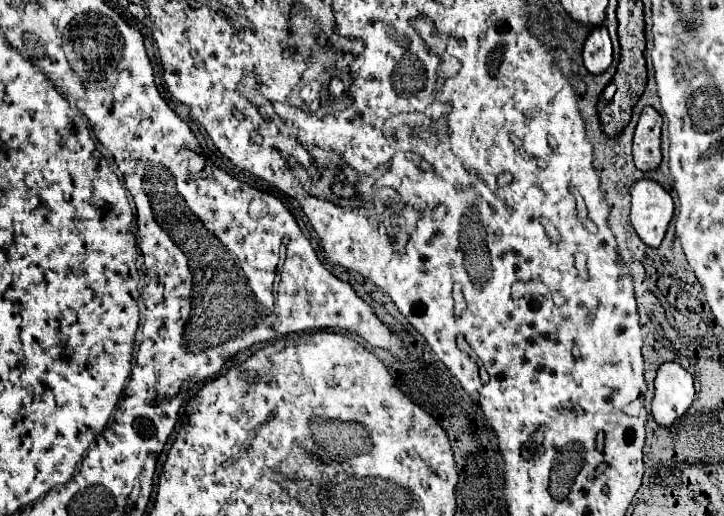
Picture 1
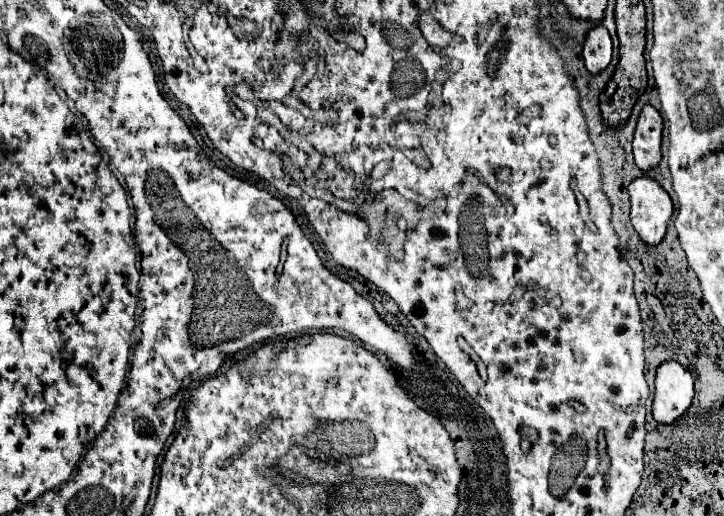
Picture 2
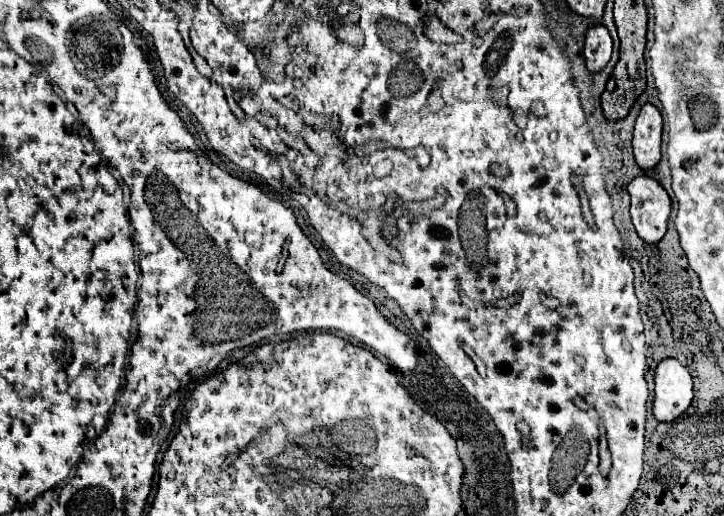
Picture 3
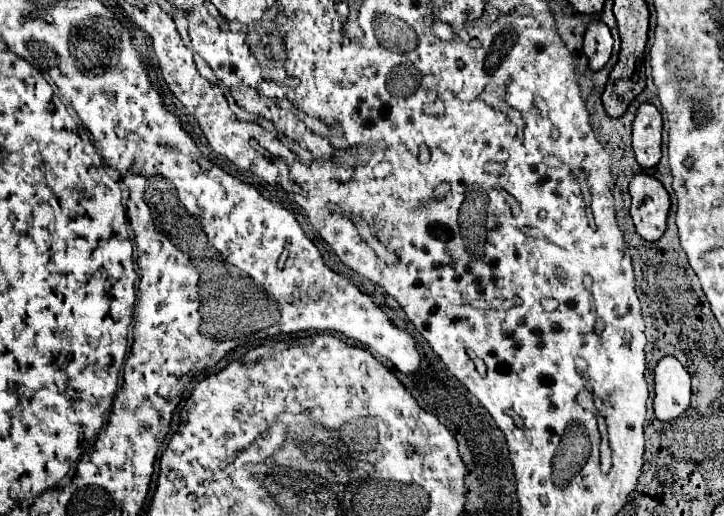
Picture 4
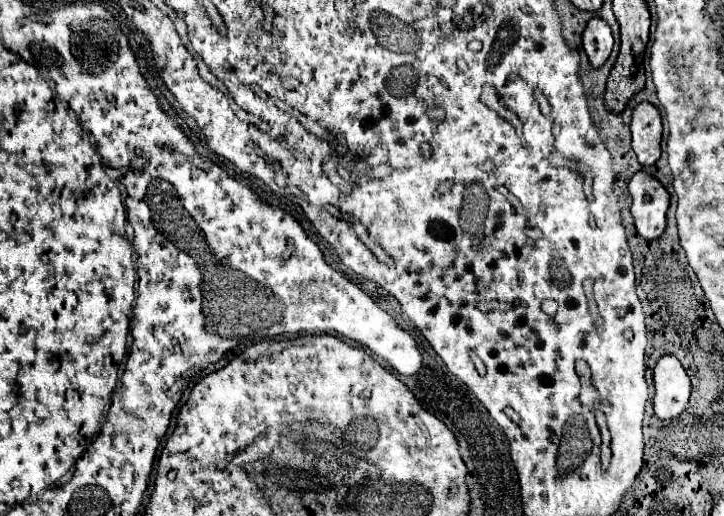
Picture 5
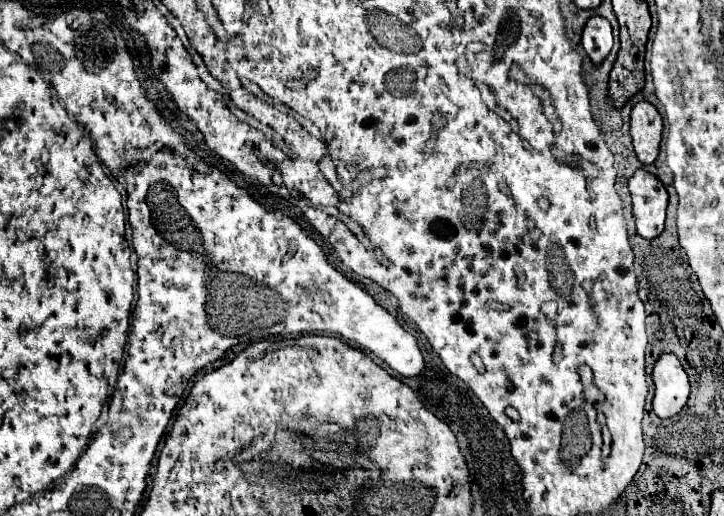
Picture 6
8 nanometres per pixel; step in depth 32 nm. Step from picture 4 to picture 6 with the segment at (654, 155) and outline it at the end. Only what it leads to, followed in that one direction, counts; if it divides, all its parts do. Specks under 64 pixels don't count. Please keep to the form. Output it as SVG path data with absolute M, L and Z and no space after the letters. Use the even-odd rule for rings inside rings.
M642 100L634 104L630 112L630 136L638 160L642 164L652 164L658 158L660 136L662 136L662 118L658 110Z

